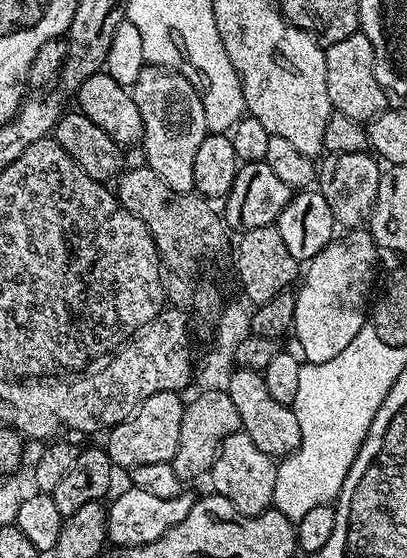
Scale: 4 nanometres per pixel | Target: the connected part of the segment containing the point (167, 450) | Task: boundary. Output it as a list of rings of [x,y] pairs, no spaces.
[[[175,390],[154,392],[154,396],[147,398],[129,418],[122,420],[117,426],[113,426],[107,431],[106,449],[113,467],[131,468],[142,464],[162,464],[172,461],[174,452],[178,452],[178,435],[182,433],[182,416],[186,405],[185,399],[182,400],[180,397],[181,395]]]

